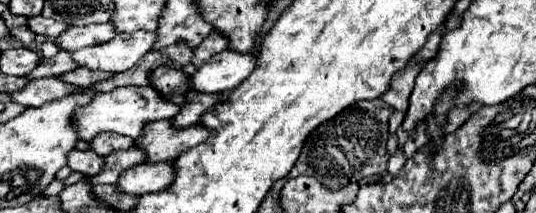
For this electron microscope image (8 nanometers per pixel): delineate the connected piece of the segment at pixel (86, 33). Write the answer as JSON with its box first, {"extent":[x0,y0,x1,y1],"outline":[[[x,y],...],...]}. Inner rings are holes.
{"extent":[55,24,115,52],"outline":[[[89,24],[89,26],[71,26],[67,30],[63,30],[57,40],[55,46],[59,50],[65,52],[75,52],[81,50],[85,46],[93,46],[93,44],[101,44],[101,42],[109,42],[115,36],[113,26],[107,24]]]}

